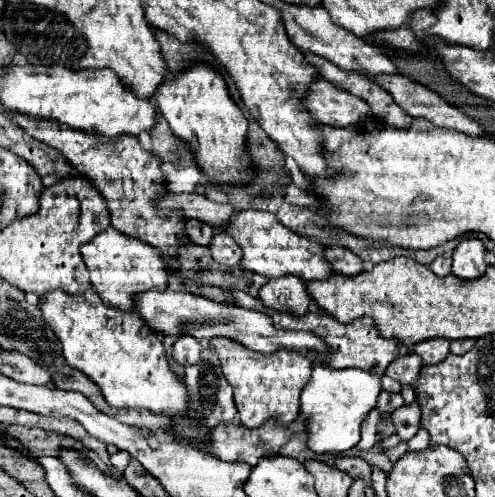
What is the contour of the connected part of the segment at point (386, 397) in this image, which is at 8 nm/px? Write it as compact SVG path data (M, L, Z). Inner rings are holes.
M382 391L380 395L378 395L378 409L380 409L380 413L384 415L384 413L392 413L394 409L398 409L398 407L402 407L404 405L404 401L402 401L402 397L400 397L400 393L386 393L386 391Z

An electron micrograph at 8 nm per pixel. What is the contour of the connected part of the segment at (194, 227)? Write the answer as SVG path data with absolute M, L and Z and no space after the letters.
M186 219L186 235L198 245L208 245L210 237L214 235L214 227L198 219Z

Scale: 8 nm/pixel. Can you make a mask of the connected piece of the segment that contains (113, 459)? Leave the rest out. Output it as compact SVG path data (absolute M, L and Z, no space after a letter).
M116 451L114 455L110 455L110 463L112 463L112 467L114 467L116 471L120 471L120 473L126 469L128 461L130 461L130 455L128 455L126 451Z

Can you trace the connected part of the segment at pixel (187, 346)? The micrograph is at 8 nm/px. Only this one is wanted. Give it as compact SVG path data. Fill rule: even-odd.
M182 335L174 343L172 357L182 365L194 365L196 361L200 361L200 351L202 351L202 345L200 345L200 341L196 337Z

